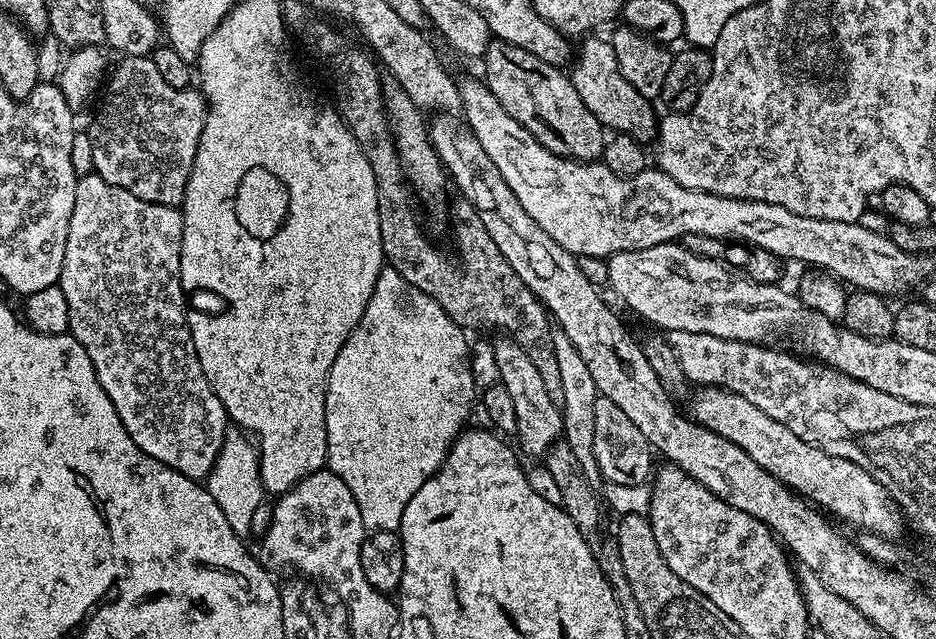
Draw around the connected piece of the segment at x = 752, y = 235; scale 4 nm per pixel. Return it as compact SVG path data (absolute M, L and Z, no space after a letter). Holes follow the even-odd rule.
M740 200L740 232L733 235L735 239L754 242L785 261L798 260L830 270L861 291L890 296L895 289L896 252L900 250L885 233L870 230L864 224L806 218L788 211L776 214L772 206L752 206L748 200ZM766 216L772 216L777 223L768 238L764 238L764 226L758 226L764 224Z

